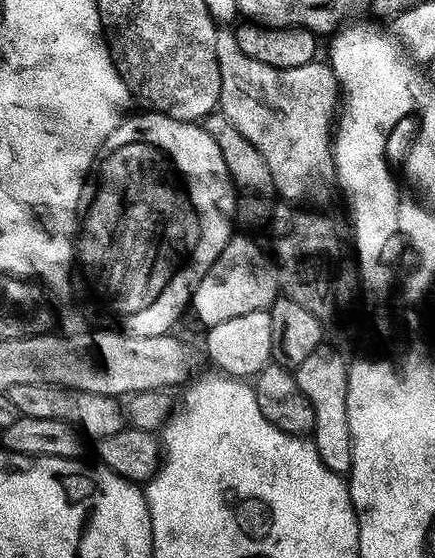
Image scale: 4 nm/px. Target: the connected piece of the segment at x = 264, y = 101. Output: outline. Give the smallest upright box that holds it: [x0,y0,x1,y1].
[215,28,339,204]

